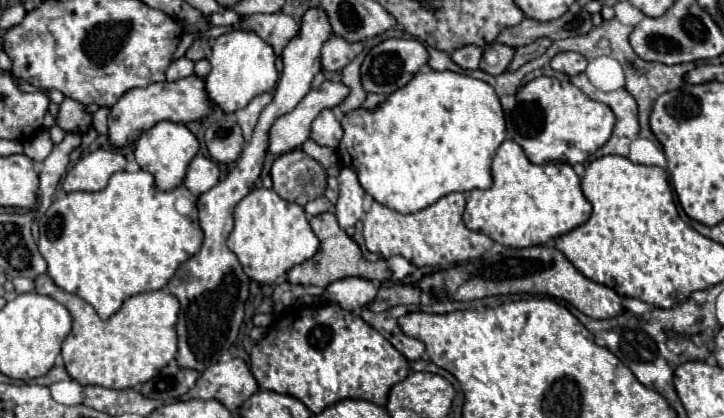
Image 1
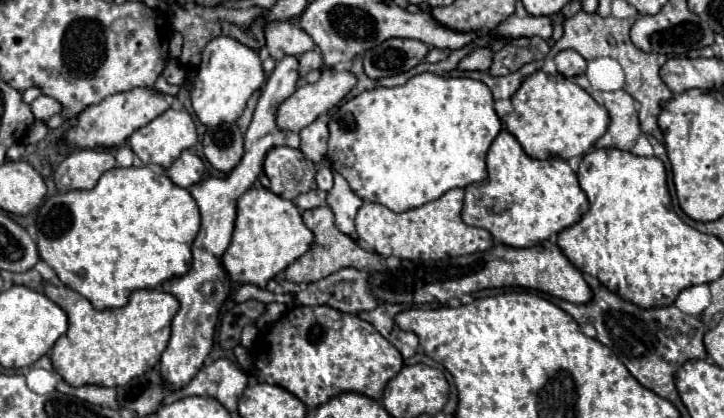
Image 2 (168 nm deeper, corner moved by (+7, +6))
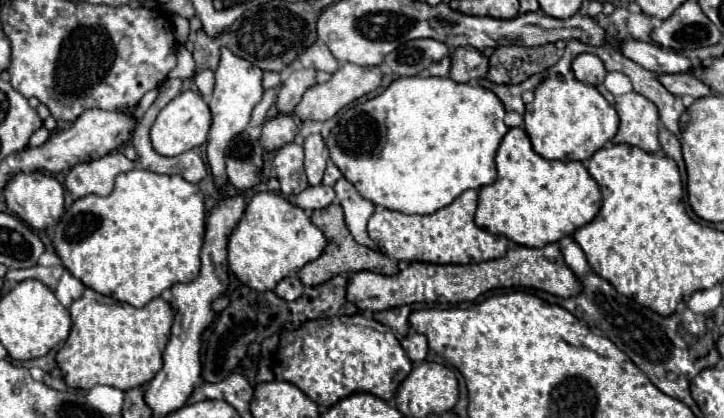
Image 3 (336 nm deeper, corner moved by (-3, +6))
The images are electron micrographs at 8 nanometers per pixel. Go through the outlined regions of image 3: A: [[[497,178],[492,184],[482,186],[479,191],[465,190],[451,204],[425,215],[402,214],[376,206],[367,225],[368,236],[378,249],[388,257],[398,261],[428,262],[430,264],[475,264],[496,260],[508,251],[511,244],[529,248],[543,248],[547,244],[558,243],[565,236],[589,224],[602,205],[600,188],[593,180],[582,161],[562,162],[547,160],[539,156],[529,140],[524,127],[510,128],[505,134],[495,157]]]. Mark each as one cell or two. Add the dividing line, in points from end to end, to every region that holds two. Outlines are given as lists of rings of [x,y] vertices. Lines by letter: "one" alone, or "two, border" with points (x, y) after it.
A: two, border (478, 191), (473, 217), (474, 222), (482, 229), (504, 235), (511, 243)

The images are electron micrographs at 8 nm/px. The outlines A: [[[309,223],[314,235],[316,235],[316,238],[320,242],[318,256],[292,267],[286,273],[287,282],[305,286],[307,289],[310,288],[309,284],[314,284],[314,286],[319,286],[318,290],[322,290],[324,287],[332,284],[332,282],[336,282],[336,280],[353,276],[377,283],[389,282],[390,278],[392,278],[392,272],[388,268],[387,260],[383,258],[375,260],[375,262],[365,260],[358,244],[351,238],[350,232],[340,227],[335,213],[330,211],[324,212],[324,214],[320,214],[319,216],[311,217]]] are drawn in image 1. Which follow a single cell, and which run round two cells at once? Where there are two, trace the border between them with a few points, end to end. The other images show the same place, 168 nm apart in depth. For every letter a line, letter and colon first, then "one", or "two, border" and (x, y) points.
A: one

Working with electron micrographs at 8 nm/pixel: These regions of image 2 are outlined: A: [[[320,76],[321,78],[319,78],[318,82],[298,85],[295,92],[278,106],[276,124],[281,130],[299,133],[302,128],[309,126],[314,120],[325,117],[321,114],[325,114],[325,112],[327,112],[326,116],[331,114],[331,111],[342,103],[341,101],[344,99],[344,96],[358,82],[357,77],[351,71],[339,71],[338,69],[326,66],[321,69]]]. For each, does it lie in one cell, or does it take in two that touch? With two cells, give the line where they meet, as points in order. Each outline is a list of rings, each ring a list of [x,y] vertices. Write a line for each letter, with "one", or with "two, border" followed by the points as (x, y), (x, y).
A: one

